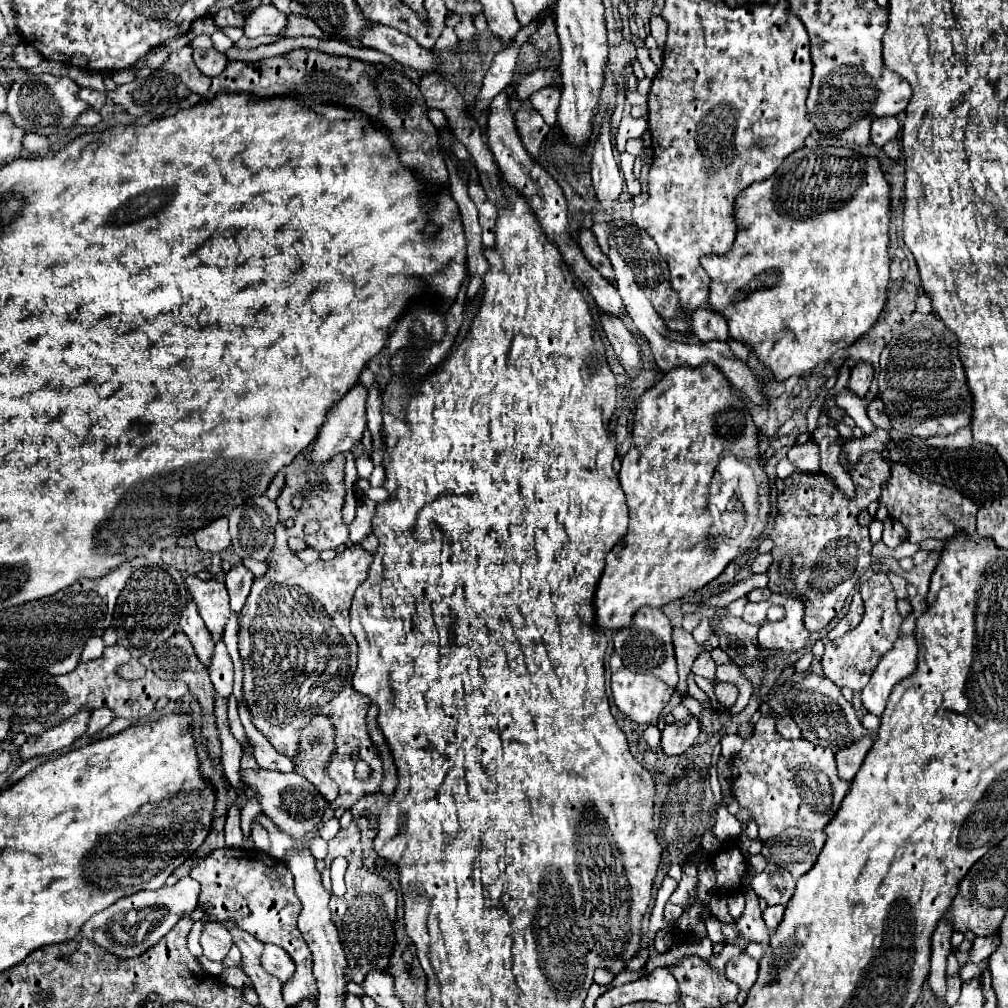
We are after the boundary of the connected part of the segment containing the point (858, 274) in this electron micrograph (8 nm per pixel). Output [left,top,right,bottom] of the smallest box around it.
[702,145,890,381]

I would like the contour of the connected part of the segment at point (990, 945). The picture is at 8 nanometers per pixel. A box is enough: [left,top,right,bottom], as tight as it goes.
[968,933,1000,963]

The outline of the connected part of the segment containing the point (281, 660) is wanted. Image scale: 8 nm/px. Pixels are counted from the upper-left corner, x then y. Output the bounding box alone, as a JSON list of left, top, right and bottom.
[238,525,382,803]

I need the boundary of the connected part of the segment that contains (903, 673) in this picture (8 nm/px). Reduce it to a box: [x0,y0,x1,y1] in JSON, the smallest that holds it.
[862,635,918,715]

